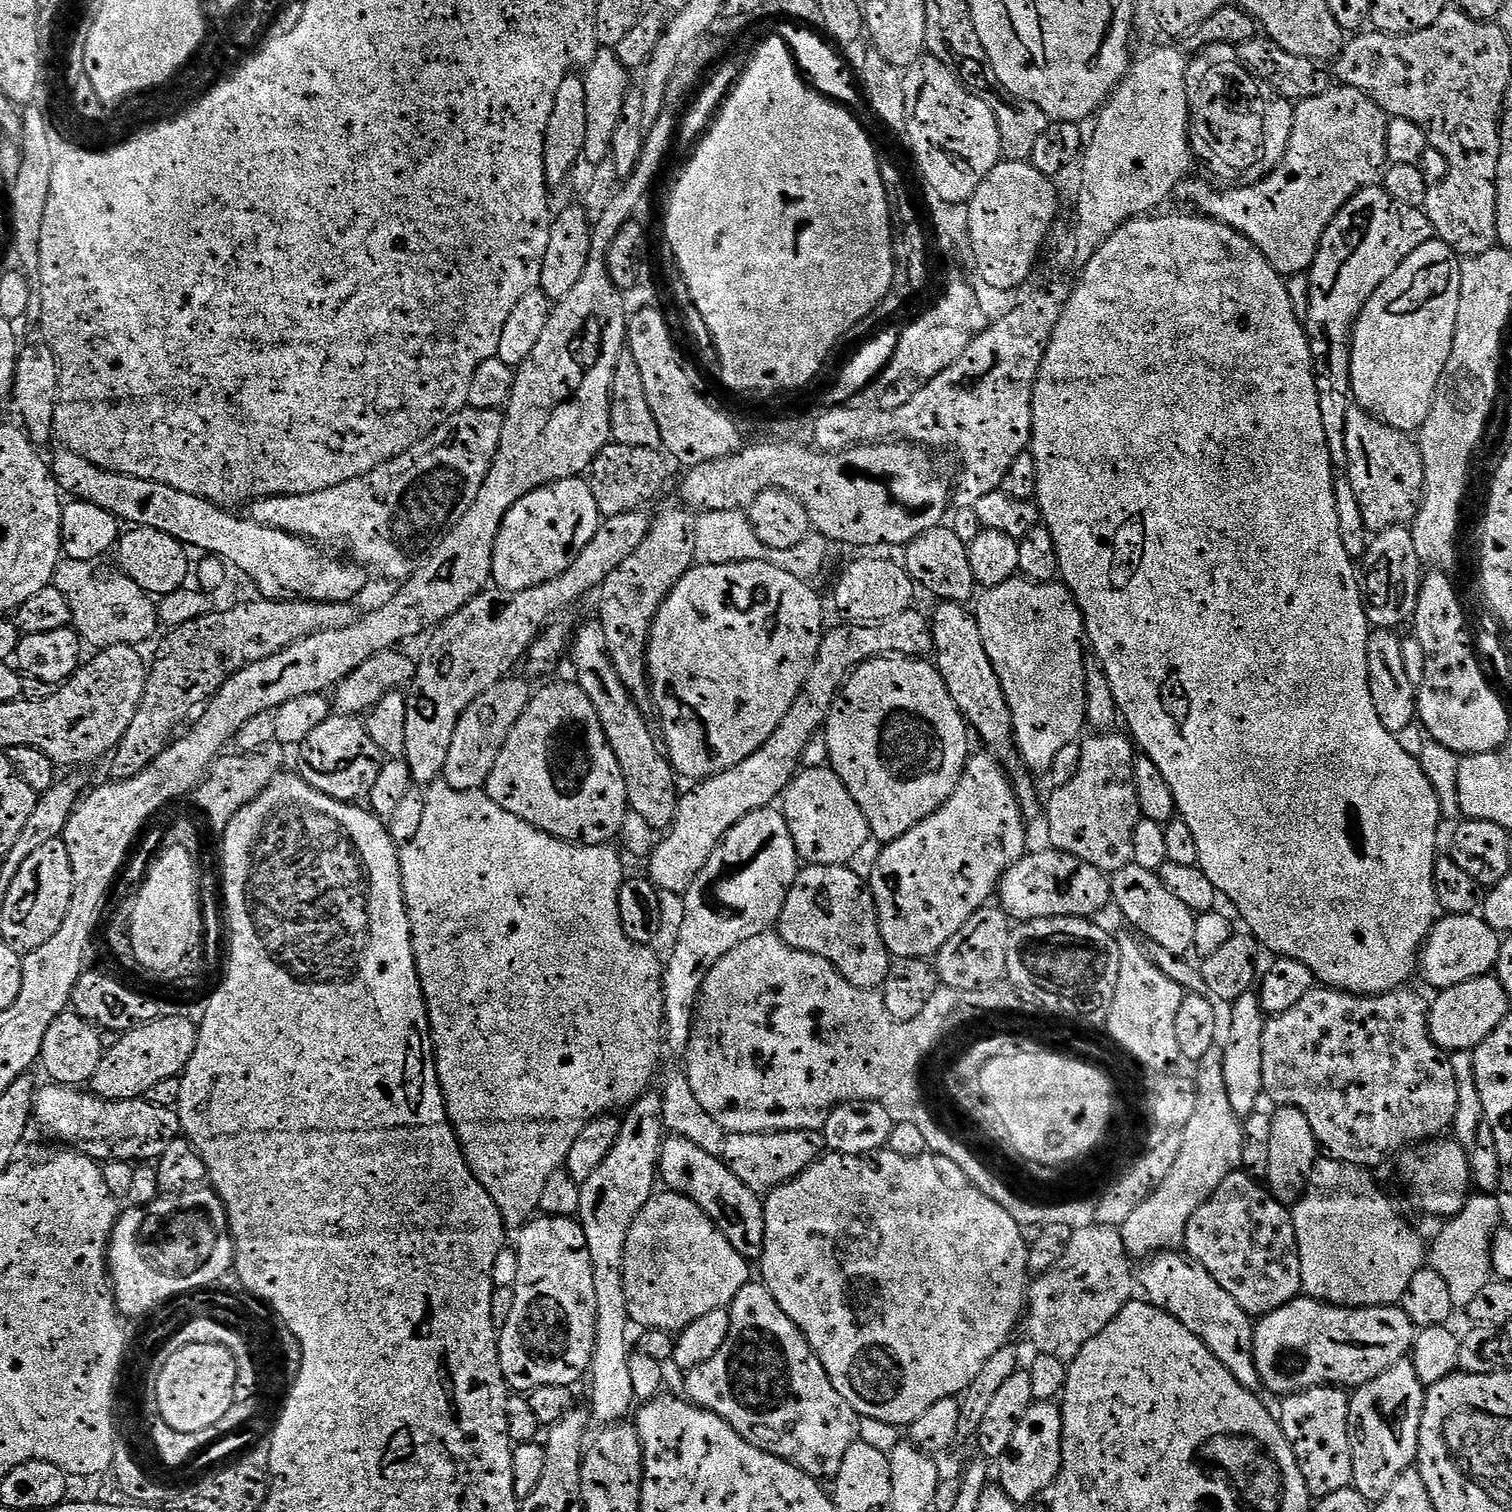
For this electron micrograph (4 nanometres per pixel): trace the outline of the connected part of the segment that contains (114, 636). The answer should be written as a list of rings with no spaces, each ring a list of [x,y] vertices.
[[[63,557],[55,568],[52,584],[66,596],[73,627],[96,650],[112,645],[140,646],[160,628],[157,603],[125,574],[108,574],[96,567],[91,561]]]

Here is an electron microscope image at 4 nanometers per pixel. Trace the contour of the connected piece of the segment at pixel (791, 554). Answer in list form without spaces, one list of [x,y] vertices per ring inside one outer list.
[[[718,510],[717,512],[701,511],[696,516],[696,533],[694,534],[696,560],[701,564],[742,563],[751,560],[765,560],[772,563],[795,578],[811,581],[824,568],[824,551],[830,548],[829,541],[823,536],[810,534],[804,539],[803,546],[790,550],[770,550],[770,546],[762,546],[758,542],[758,534],[754,534],[752,524],[744,510]]]

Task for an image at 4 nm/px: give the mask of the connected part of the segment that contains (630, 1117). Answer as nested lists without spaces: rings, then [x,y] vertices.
[[[652,1095],[641,1096],[623,1113],[621,1132],[614,1148],[607,1154],[605,1161],[594,1170],[594,1174],[583,1180],[580,1185],[582,1202],[578,1219],[586,1234],[594,1266],[594,1291],[598,1294],[596,1349],[592,1355],[590,1369],[591,1423],[596,1426],[611,1426],[627,1421],[633,1411],[632,1404],[637,1403],[630,1375],[632,1352],[630,1347],[628,1348],[630,1321],[624,1285],[624,1255],[626,1238],[634,1218],[638,1218],[638,1214],[658,1188],[660,1148],[666,1139],[666,1129],[664,1101],[659,1095]]]

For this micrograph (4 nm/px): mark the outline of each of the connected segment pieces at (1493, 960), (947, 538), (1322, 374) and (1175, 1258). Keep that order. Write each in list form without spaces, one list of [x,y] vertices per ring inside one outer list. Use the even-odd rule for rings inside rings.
[[[1441,915],[1432,926],[1432,933],[1418,953],[1418,972],[1435,990],[1453,988],[1479,976],[1489,975],[1500,957],[1501,933],[1492,929],[1479,915]]]
[[[948,527],[931,528],[918,534],[918,538],[911,540],[903,549],[902,563],[908,569],[908,575],[913,581],[923,591],[925,588],[930,595],[937,596],[935,598],[937,601],[967,605],[973,599],[978,585],[974,578],[974,570],[970,570],[966,540],[963,540],[954,529]]]
[[[1383,186],[1361,188],[1355,192],[1336,212],[1336,216],[1322,234],[1318,250],[1314,254],[1312,267],[1306,273],[1308,279],[1308,313],[1303,313],[1304,331],[1308,333],[1308,345],[1312,355],[1312,373],[1318,390],[1318,410],[1322,414],[1322,431],[1326,433],[1326,446],[1330,450],[1332,467],[1347,469],[1346,458],[1346,414],[1354,407],[1352,399],[1352,332],[1356,320],[1362,314],[1366,302],[1402,266],[1411,252],[1418,250],[1427,240],[1433,239],[1430,218],[1426,218],[1423,207],[1415,208],[1406,202],[1398,202]]]
[[[1187,1251],[1158,1252],[1154,1256],[1147,1257],[1141,1264],[1144,1265],[1138,1268],[1138,1288],[1139,1291],[1140,1288],[1144,1291],[1143,1299],[1154,1307],[1161,1308],[1166,1314],[1178,1318],[1178,1322],[1182,1322],[1182,1326],[1186,1326],[1186,1330],[1190,1330],[1190,1334],[1194,1334],[1200,1339],[1210,1350],[1210,1354],[1214,1354],[1214,1358],[1218,1358],[1218,1362],[1222,1362],[1222,1366],[1226,1366],[1226,1370],[1230,1370],[1230,1374],[1234,1374],[1234,1378],[1243,1388],[1259,1393],[1262,1385],[1258,1366],[1255,1365],[1253,1317],[1248,1316],[1246,1310],[1242,1310],[1242,1306],[1238,1306],[1238,1302],[1234,1302],[1234,1298],[1230,1298],[1230,1294],[1226,1294],[1226,1290],[1222,1290],[1222,1286],[1218,1286],[1218,1282],[1214,1282],[1210,1270],[1206,1270],[1206,1266],[1202,1266],[1202,1262],[1198,1262],[1193,1256],[1188,1255]]]

